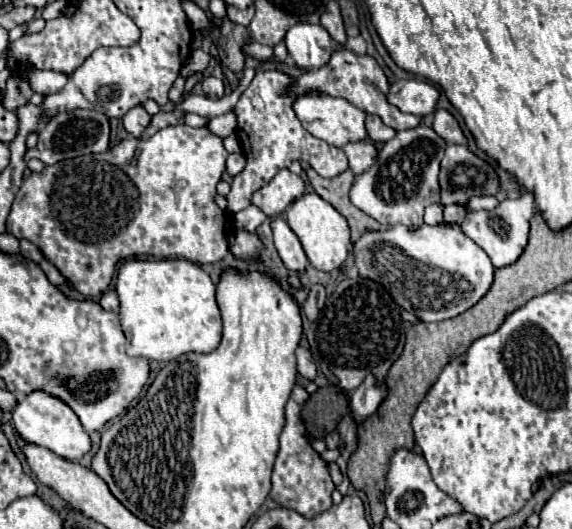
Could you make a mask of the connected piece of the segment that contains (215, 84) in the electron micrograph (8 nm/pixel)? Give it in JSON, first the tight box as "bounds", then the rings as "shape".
{"bounds":[201,76,225,98],"shape":[[[207,76],[207,78],[201,82],[201,88],[203,88],[203,92],[205,92],[207,96],[211,96],[211,98],[221,98],[221,96],[223,96],[223,90],[225,90],[225,84],[223,84],[223,80],[219,80],[219,78],[215,78],[215,76]]]}

